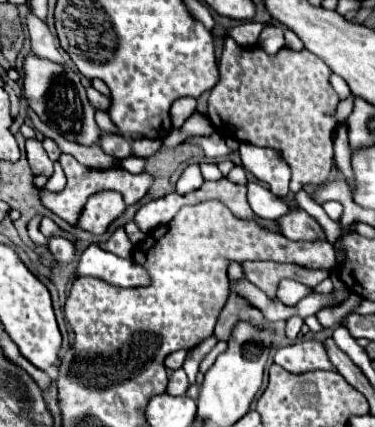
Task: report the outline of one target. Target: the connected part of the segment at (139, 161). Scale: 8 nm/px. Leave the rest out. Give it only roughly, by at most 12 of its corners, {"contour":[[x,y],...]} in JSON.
{"contour":[[130,155],[122,165],[130,173],[140,173],[146,167],[146,159]]}

